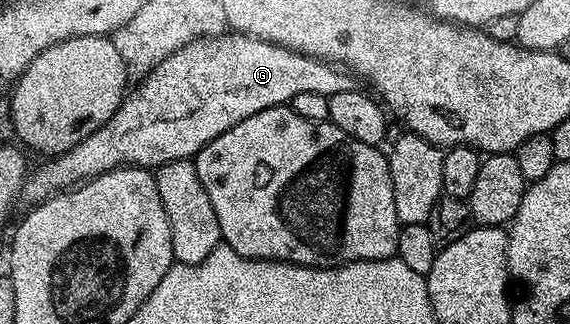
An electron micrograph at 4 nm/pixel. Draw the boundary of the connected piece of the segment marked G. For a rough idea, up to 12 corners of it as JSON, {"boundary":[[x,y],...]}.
{"boundary":[[237,31],[181,46],[28,175],[34,206],[154,170],[342,66]]}

